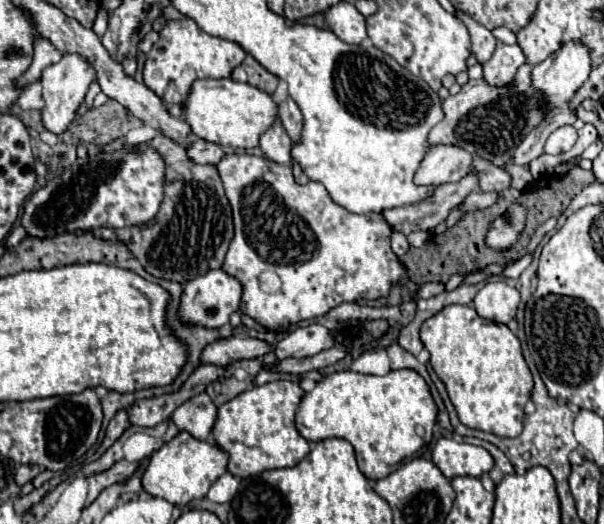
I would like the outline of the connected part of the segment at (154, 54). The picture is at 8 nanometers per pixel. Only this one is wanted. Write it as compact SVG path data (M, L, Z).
M190 19L168 21L166 27L160 31L160 39L154 43L154 47L148 53L148 61L144 65L144 83L154 93L158 93L162 101L182 103L194 79L230 77L230 73L244 61L244 57L246 53L242 51L240 45L204 33Z

